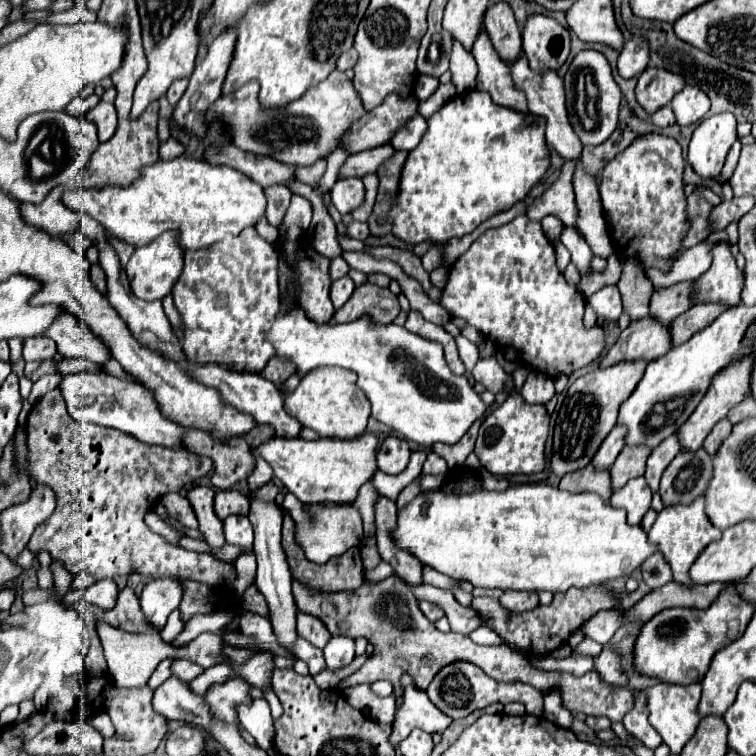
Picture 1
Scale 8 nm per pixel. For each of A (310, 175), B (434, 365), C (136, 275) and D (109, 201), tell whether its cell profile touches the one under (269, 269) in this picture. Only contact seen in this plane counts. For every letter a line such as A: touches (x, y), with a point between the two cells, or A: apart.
A: apart
B: touches (268, 329)
C: touches (182, 270)
D: touches (220, 239)

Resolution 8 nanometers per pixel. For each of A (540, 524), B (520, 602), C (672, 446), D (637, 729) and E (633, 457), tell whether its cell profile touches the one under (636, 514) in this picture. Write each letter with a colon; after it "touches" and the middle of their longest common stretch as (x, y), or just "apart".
A: touches (626, 513)
B: apart
C: touches (647, 484)
D: apart
E: touches (627, 481)

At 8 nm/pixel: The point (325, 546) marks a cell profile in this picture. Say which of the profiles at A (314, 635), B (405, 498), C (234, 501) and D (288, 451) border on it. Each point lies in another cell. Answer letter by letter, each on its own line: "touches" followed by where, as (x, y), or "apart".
A: apart
B: apart
C: apart
D: touches (295, 496)

